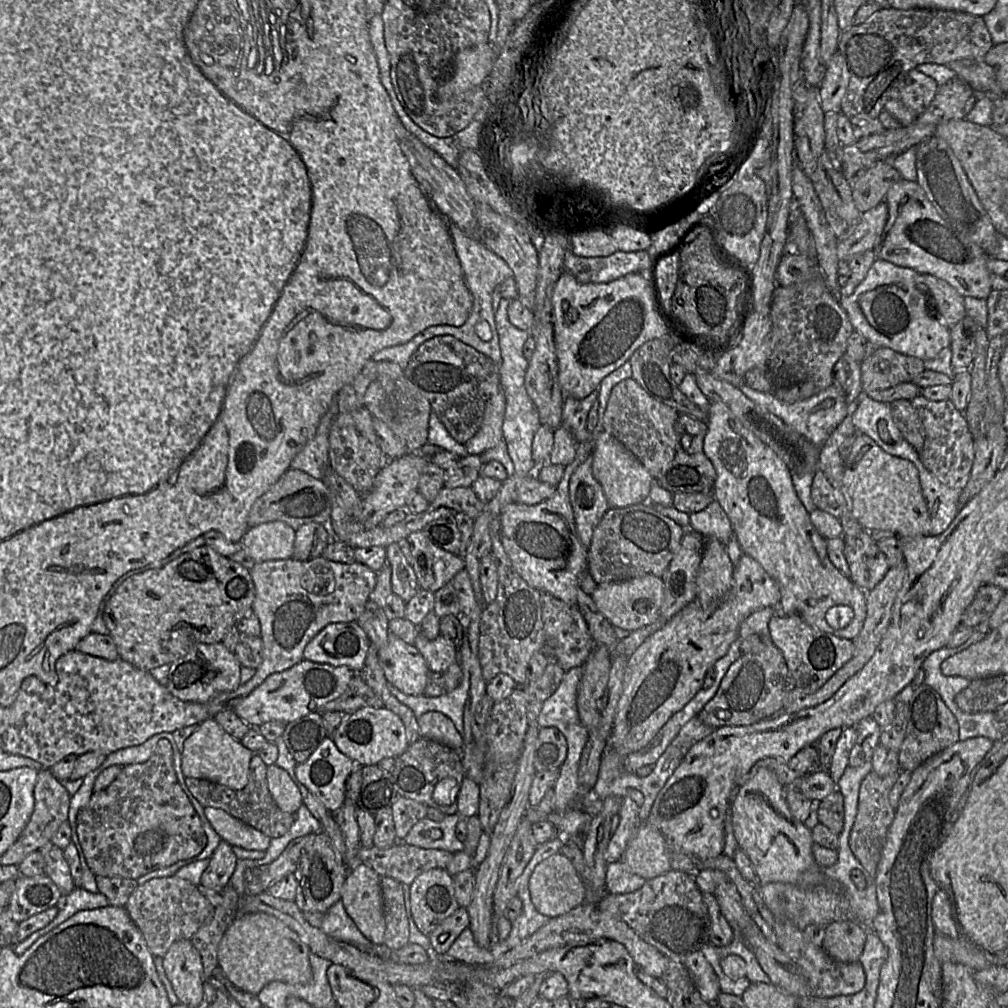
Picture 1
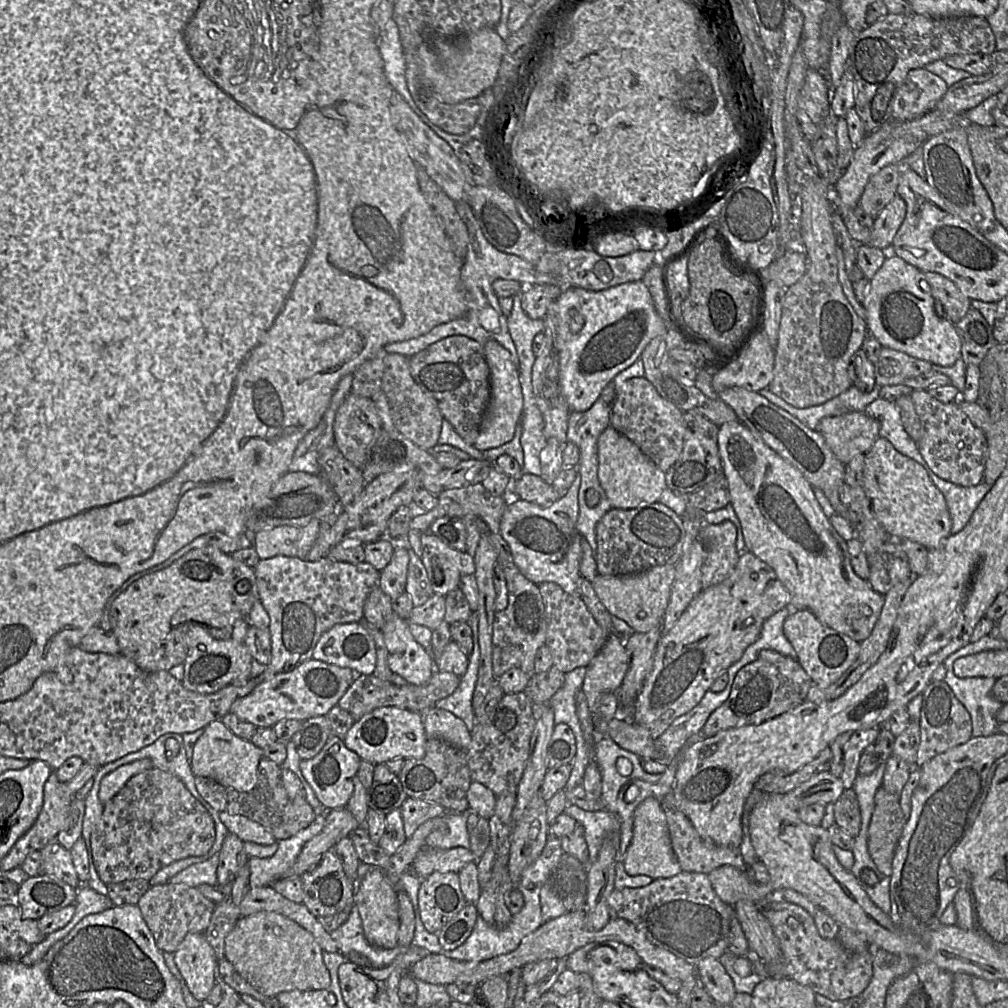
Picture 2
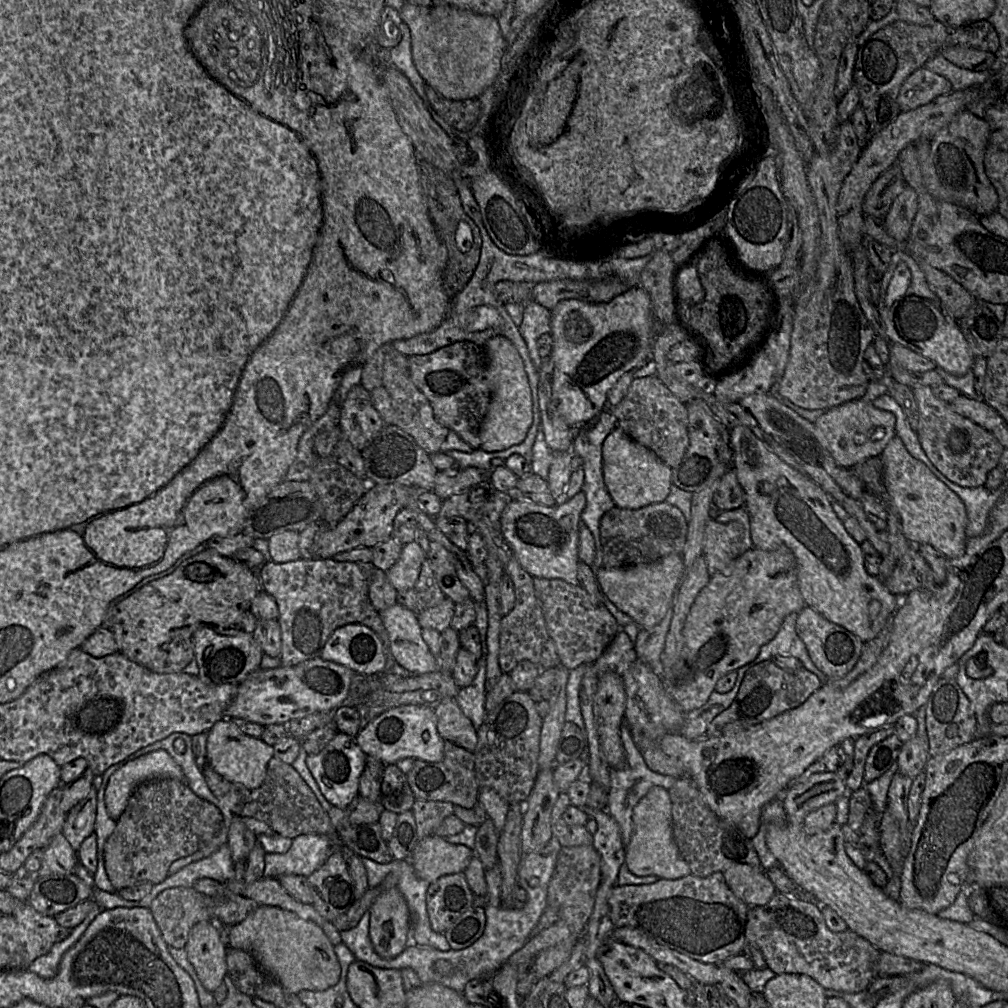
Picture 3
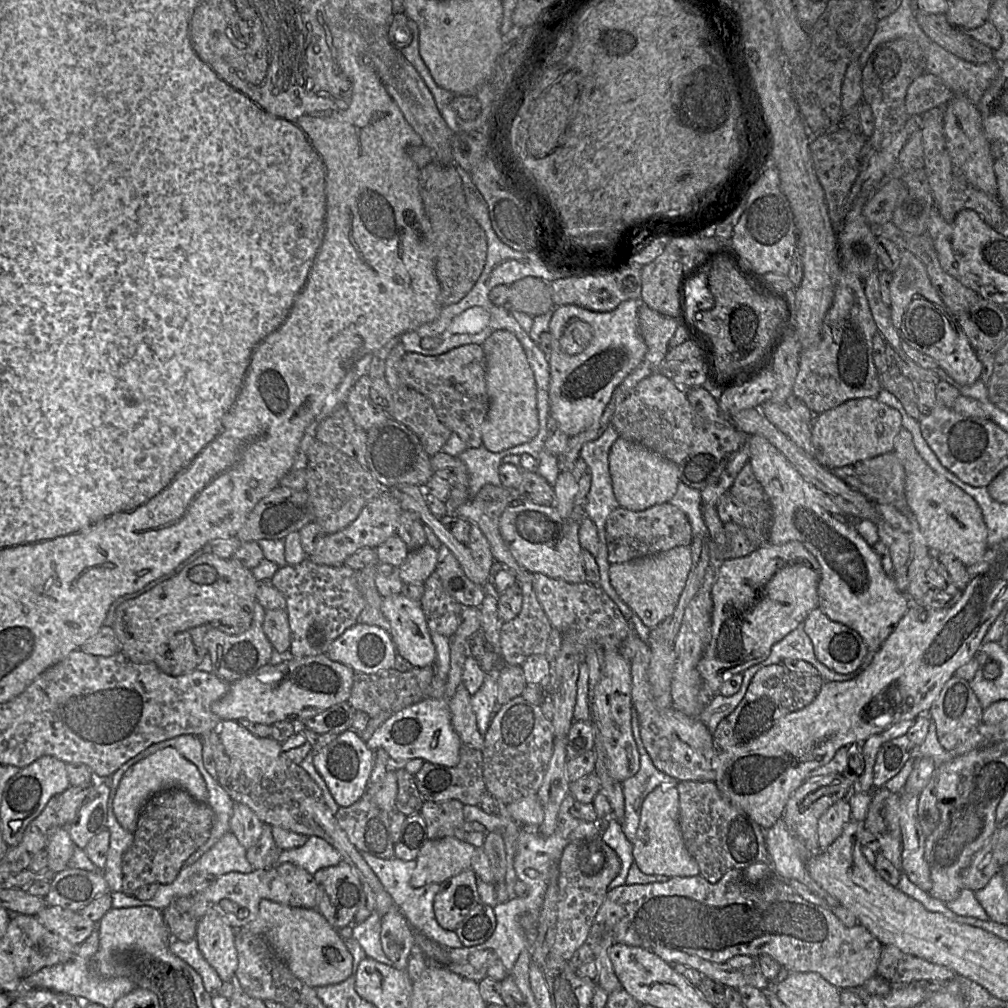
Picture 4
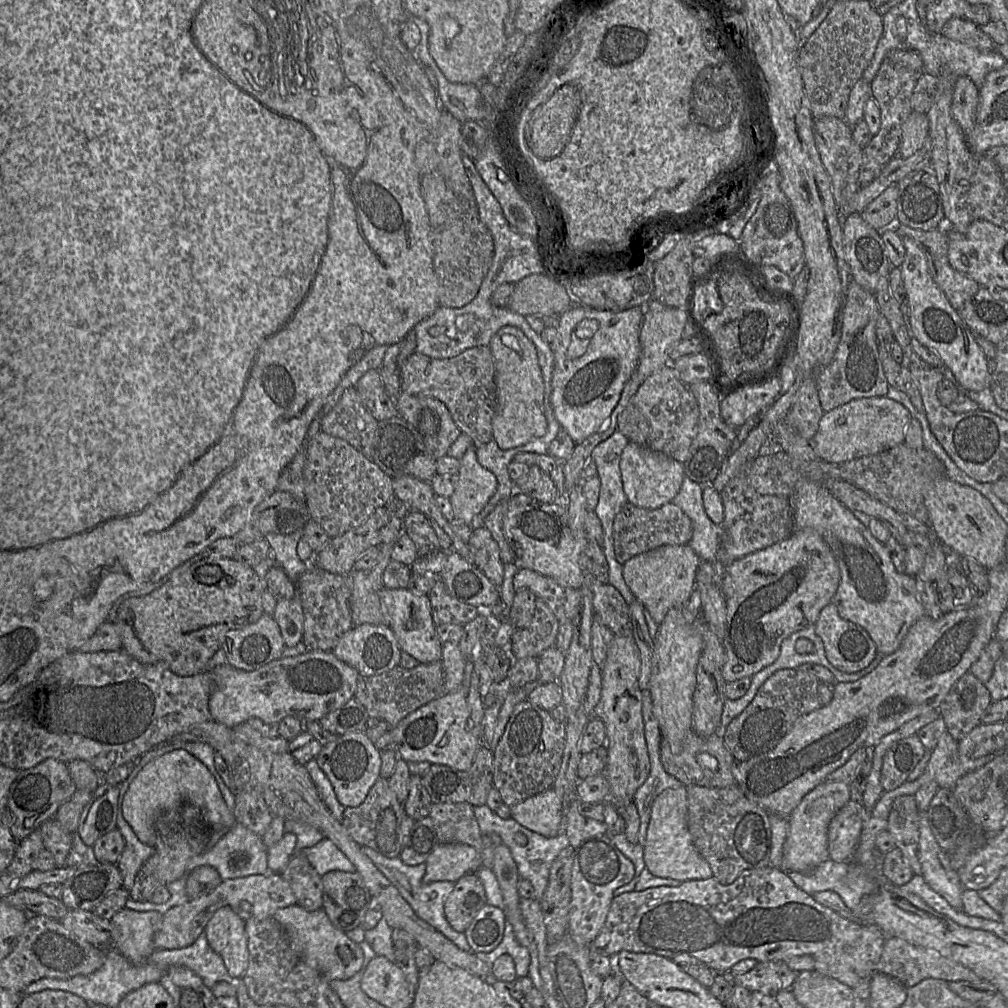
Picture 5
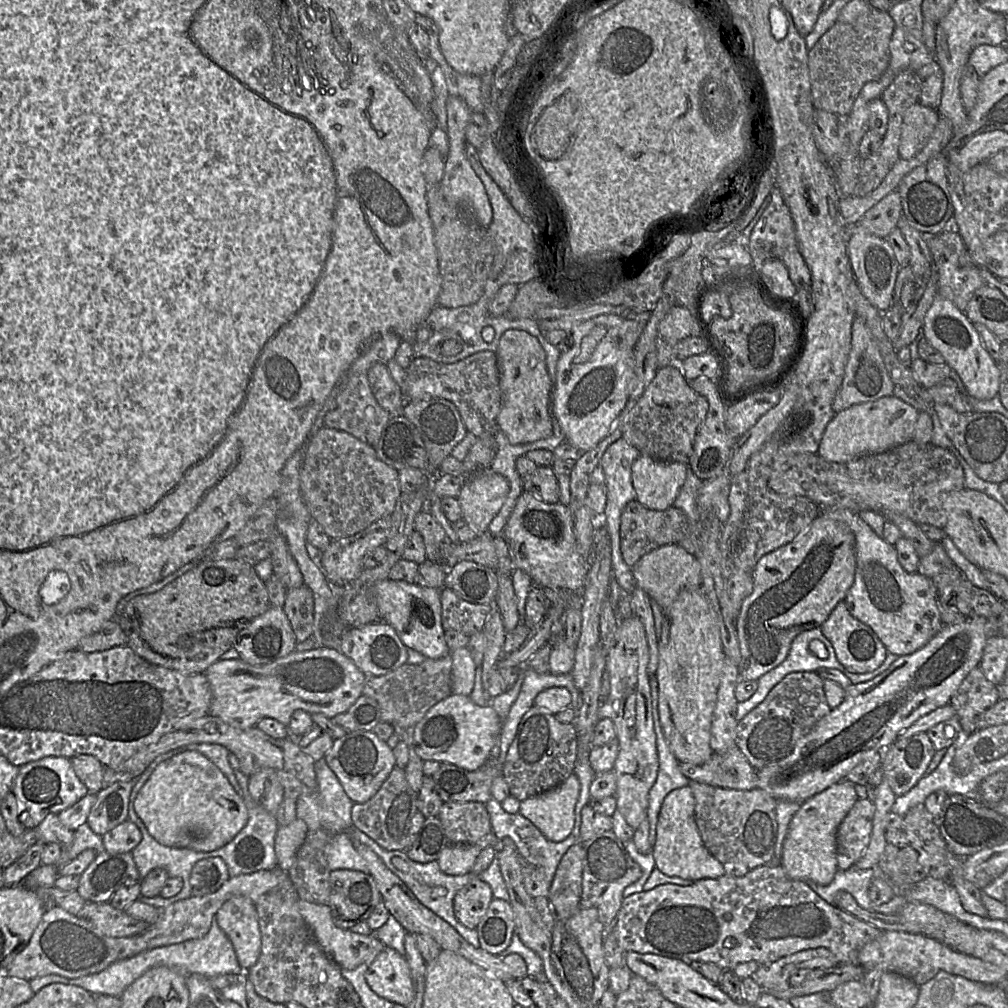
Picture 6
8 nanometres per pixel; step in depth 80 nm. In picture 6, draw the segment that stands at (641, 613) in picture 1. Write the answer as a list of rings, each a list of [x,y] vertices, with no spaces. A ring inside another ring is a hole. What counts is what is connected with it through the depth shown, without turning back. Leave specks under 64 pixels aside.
[[[668,544],[652,550],[631,568],[635,586],[643,589],[664,611],[667,611],[683,589],[698,588],[702,580],[698,559],[679,544]]]

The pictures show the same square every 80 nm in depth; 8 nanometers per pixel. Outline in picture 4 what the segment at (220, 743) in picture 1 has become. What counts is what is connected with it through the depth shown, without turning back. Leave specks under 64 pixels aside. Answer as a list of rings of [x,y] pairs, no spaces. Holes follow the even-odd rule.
[[[223,720],[217,729],[225,750],[244,766],[252,779],[261,778],[266,768],[281,756],[281,743],[252,734],[235,720]]]

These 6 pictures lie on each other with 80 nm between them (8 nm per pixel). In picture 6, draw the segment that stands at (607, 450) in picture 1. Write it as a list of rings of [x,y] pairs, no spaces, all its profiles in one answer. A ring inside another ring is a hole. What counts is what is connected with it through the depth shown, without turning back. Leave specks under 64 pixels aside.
[[[642,454],[631,466],[636,500],[645,507],[663,511],[673,506],[686,479],[687,465],[660,461]]]

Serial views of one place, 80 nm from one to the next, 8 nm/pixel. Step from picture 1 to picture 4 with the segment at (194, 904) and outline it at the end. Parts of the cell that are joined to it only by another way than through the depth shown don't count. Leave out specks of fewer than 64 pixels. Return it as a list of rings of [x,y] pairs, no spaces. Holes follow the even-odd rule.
[[[183,896],[175,898],[162,910],[172,940],[189,941],[195,937],[198,920],[191,914],[191,906],[192,896]]]

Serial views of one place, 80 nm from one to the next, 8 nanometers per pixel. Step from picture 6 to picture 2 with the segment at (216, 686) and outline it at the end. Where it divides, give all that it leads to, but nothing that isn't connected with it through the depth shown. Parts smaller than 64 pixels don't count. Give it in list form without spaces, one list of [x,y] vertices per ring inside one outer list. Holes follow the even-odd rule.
[[[313,658],[295,668],[277,673],[258,684],[249,694],[233,702],[229,712],[257,727],[272,727],[282,720],[300,720],[326,715],[346,693],[356,673]]]

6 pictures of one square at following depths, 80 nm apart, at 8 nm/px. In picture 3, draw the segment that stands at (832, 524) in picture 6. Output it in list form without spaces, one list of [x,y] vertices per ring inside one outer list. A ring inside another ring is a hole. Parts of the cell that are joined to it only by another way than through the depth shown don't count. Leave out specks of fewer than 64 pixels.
[[[751,548],[745,551],[726,568],[711,575],[708,584],[695,598],[683,626],[683,647],[678,659],[670,668],[662,665],[660,677],[665,691],[684,712],[701,707],[720,678],[752,662],[761,647],[776,636],[784,619],[792,613],[798,614],[804,607],[806,605],[797,581],[796,558],[789,548]]]

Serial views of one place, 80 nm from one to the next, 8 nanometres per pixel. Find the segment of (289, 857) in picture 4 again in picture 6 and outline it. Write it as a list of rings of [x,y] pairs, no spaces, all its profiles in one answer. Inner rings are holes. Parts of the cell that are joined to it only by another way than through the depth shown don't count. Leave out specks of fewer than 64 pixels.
[[[346,834],[335,835],[325,848],[328,868],[355,870],[370,873],[365,859],[359,854]]]

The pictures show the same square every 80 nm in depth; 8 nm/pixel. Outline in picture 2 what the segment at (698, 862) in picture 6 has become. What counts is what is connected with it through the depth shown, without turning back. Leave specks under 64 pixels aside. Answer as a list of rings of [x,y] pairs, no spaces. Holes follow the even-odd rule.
[[[647,797],[634,810],[633,836],[622,862],[629,875],[644,875],[654,880],[671,878],[682,872],[672,848],[665,811],[657,798]]]

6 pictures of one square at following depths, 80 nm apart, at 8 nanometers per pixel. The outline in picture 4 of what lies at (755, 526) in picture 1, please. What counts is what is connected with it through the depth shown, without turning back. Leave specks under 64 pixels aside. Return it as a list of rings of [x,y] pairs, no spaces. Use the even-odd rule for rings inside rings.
[[[749,436],[748,450],[748,463],[757,481],[762,485],[772,510],[772,523],[767,543],[773,545],[791,541],[801,543],[819,564],[818,609],[832,621],[857,631],[869,649],[879,650],[909,609],[912,600],[898,589],[892,577],[884,571],[877,553],[859,534],[856,529],[857,518],[845,513],[827,494],[806,481],[783,454],[762,436]]]

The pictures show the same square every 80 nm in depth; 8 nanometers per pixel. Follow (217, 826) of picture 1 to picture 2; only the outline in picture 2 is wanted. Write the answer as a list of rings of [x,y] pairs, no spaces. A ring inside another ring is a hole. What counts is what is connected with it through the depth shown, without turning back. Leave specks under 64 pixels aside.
[[[221,811],[219,818],[228,832],[237,835],[243,842],[271,845],[277,841],[263,826],[244,816]]]

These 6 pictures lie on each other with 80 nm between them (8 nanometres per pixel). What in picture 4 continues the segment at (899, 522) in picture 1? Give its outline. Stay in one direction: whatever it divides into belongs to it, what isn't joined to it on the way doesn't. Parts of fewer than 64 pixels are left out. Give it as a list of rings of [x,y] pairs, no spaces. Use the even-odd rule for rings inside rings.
[[[904,428],[900,430],[894,440],[893,452],[904,467],[907,503],[928,547],[952,554],[967,566],[979,562],[991,546],[979,504],[972,496],[936,473],[928,465],[917,452],[908,430]]]

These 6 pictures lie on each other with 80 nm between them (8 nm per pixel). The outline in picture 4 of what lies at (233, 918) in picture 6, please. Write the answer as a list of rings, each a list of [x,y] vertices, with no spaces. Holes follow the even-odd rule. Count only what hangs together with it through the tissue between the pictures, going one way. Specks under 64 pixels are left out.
[[[205,916],[197,922],[198,948],[223,982],[231,980],[238,967],[235,937],[236,930],[218,916]]]

